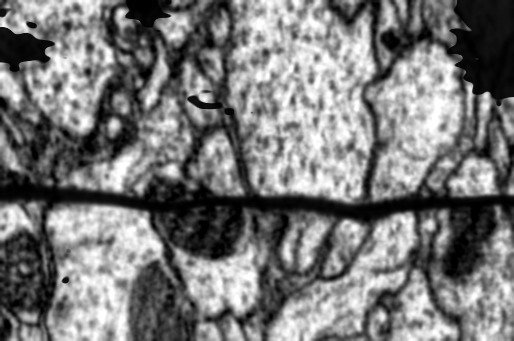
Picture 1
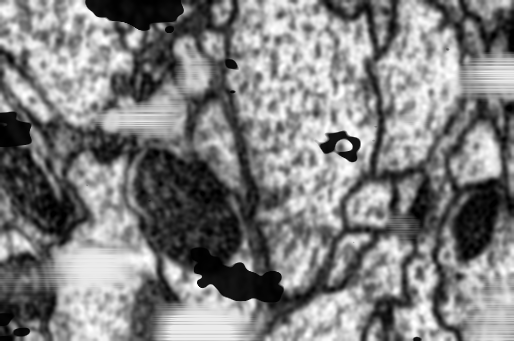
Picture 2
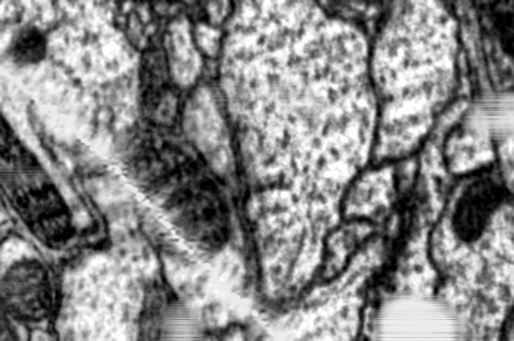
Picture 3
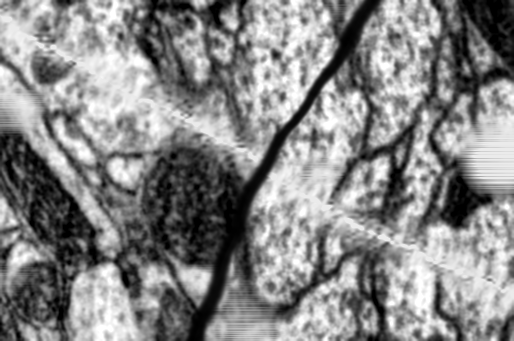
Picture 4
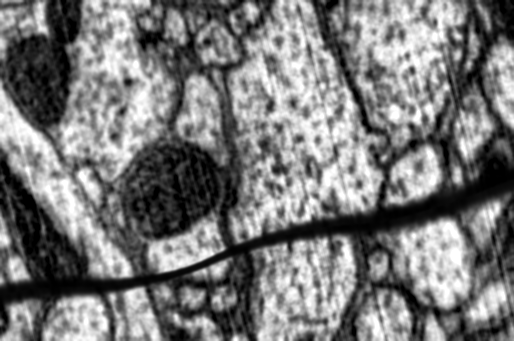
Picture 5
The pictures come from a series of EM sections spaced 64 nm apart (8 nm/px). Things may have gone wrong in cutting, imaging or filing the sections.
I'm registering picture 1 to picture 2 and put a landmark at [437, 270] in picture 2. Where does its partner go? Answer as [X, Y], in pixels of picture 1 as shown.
[437, 253]

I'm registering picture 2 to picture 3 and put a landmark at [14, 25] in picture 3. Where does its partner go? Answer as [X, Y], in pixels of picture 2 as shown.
[19, 29]

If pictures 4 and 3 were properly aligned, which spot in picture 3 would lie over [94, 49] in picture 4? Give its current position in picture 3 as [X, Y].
[86, 40]

